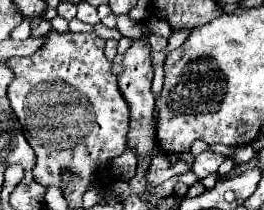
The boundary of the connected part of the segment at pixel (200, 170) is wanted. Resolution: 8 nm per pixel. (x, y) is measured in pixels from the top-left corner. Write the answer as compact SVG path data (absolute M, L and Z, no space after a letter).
M203 151L203 153L199 153L199 155L195 157L191 169L193 169L193 173L195 173L199 179L205 179L207 175L215 173L217 167L219 167L223 161L225 161L223 155L215 153L215 151Z

